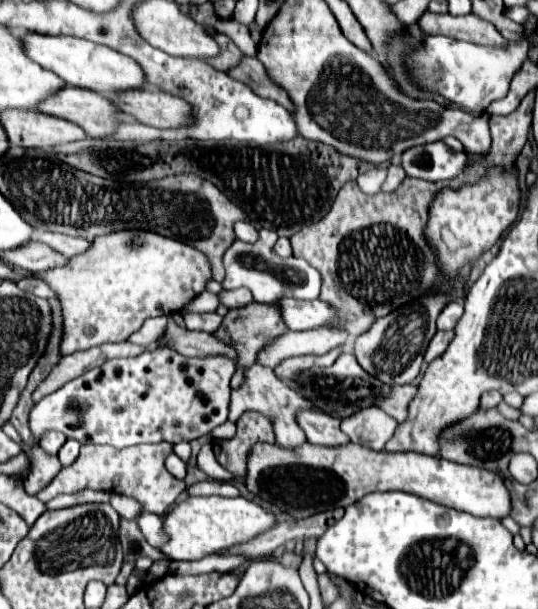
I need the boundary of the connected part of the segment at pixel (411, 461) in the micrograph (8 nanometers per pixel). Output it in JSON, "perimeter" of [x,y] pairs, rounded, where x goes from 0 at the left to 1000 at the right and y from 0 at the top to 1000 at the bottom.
{"perimeter":[[[567,726],[556,739],[526,739],[515,729],[474,729],[459,772],[459,805],[545,851],[571,851],[630,831],[645,834],[678,811],[727,805],[760,808],[890,851],[935,854],[950,844],[950,814],[924,775],[775,742],[693,742],[652,726],[634,736],[578,732]]]}

